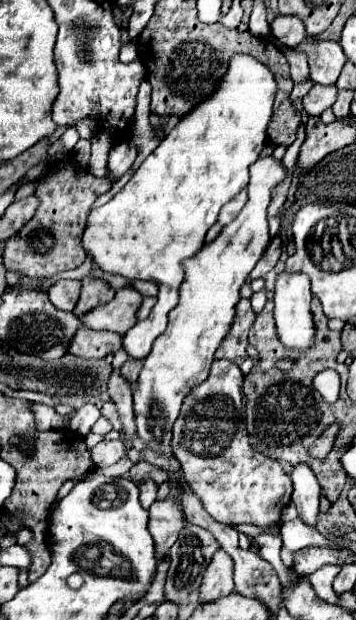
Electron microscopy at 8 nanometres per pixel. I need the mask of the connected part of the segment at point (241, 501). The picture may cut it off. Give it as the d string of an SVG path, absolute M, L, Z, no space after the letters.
M213 360L209 378L197 390L191 390L183 402L173 426L171 448L183 468L187 484L215 520L229 526L255 524L271 528L279 522L283 508L291 500L291 478L277 460L249 446L247 430L239 428L245 408L241 388L243 374L239 366L229 360Z

